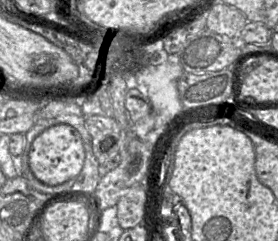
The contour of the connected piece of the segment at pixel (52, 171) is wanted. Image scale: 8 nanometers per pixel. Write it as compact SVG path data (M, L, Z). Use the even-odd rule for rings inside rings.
M56 124L45 129L32 142L29 151L30 171L40 182L56 186L76 179L85 161L85 150L79 132L69 124Z

